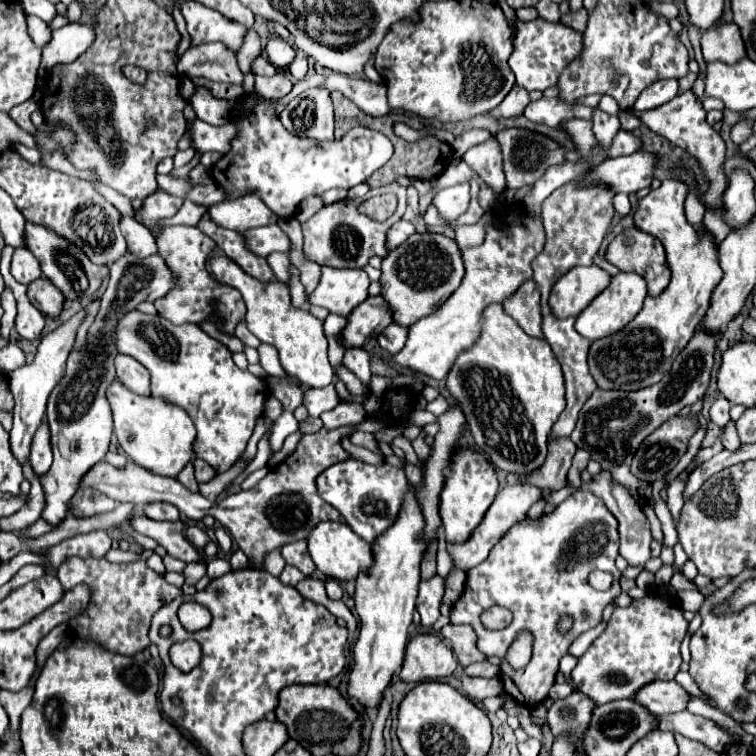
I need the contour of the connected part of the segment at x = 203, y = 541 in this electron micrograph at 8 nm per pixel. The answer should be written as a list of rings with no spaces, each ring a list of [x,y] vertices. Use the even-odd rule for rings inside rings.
[[[188,526],[188,530],[186,530],[186,538],[188,538],[198,550],[204,550],[204,546],[210,542],[208,534],[206,534],[202,528],[198,528],[198,526]]]

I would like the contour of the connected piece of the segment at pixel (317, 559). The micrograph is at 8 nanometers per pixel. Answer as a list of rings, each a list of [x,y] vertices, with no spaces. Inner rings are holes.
[[[320,522],[312,532],[308,534],[308,552],[320,572],[326,576],[332,576],[334,580],[346,582],[356,580],[358,572],[362,568],[368,568],[372,564],[372,546],[364,542],[360,536],[356,536],[344,522]]]

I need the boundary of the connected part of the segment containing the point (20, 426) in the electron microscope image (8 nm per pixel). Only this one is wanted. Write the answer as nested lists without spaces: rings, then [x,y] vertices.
[[[80,310],[78,314],[74,314],[68,322],[64,322],[62,326],[58,326],[54,332],[46,334],[38,346],[36,358],[32,364],[28,366],[20,366],[14,372],[8,374],[8,382],[10,382],[10,390],[14,396],[14,428],[10,432],[10,444],[12,444],[12,452],[18,458],[20,464],[24,464],[28,460],[28,452],[30,452],[30,444],[32,444],[32,436],[36,432],[36,428],[40,426],[44,412],[46,412],[46,400],[52,392],[52,388],[56,388],[56,384],[64,378],[64,368],[66,368],[66,358],[70,354],[70,348],[74,344],[76,338],[76,330],[82,324],[86,312]]]

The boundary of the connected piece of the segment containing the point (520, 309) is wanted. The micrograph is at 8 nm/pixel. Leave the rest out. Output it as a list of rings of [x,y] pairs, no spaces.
[[[526,280],[516,294],[504,302],[504,310],[524,328],[526,334],[542,338],[542,314],[540,314],[540,290],[534,280]]]

